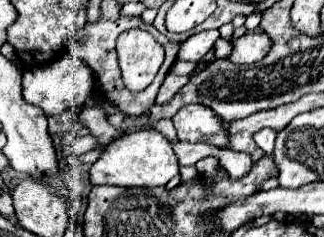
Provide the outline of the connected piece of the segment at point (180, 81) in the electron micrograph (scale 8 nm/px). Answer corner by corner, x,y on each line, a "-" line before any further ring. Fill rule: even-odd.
169,74
169,76
165,78
165,82
163,82
163,86
161,86
155,102
163,104
163,102
171,100
171,96
175,96
177,90
183,88
187,82
189,82
189,76
171,76
171,74

